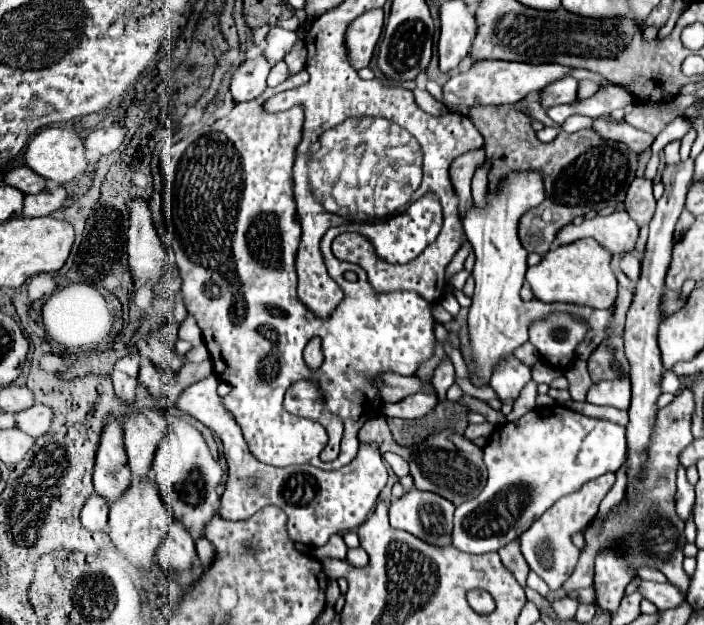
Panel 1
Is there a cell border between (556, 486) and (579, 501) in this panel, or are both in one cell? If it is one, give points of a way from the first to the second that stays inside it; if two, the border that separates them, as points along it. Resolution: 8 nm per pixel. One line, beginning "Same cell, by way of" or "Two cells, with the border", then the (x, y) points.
Two cells, with the border (536, 520), (542, 514), (545, 514), (546, 510), (552, 508), (560, 498), (581, 490), (582, 486), (586, 485), (586, 482), (608, 474)

